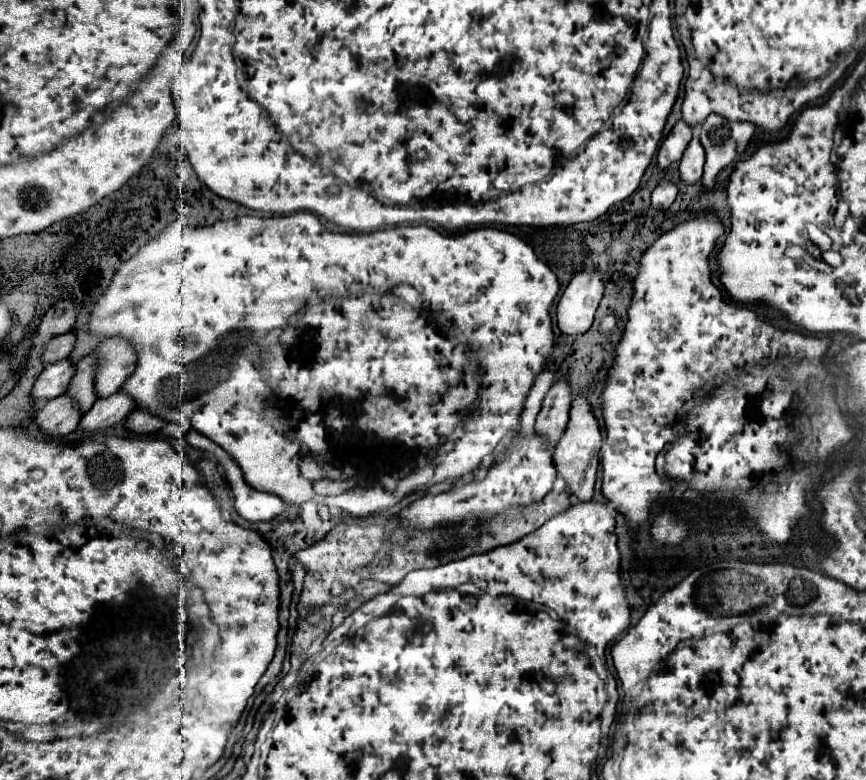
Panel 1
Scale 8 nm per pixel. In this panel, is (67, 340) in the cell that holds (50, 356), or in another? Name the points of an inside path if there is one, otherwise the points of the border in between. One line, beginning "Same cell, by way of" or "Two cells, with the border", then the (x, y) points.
Same cell, by way of (61, 351)

